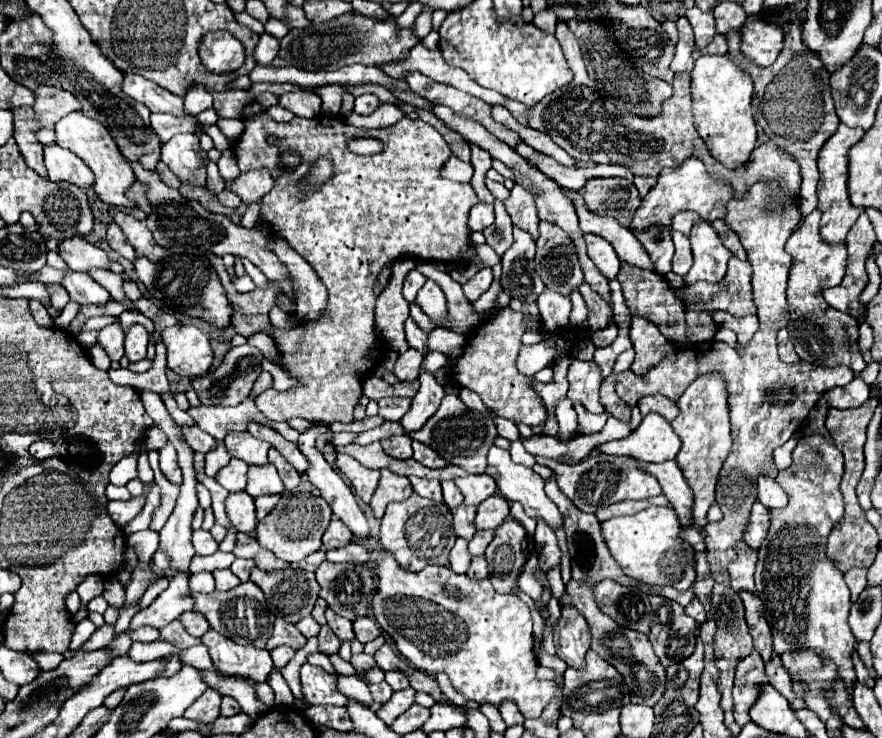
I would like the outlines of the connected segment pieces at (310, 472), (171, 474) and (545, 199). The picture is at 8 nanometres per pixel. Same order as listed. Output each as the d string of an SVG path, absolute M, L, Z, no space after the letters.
M312 428L310 432L306 432L306 434L302 434L300 438L298 438L298 442L296 442L296 446L302 450L302 454L306 456L306 460L308 460L308 470L304 472L304 476L320 490L320 496L330 504L330 508L332 508L332 512L334 512L334 516L338 516L350 530L352 530L352 534L360 540L360 542L364 542L364 544L368 544L368 540L362 540L362 538L366 538L368 536L368 532L370 532L370 528L368 528L368 520L366 520L366 516L364 516L364 512L360 510L360 506L358 506L358 502L356 502L356 498L352 496L352 490L346 486L346 482L340 478L340 474L336 472L336 470L332 470L330 468L330 464L324 460L324 456L316 450L316 446L314 446L314 440L316 440L316 436L318 436L318 432L316 432L316 428Z
M166 444L160 450L160 470L172 483L181 484L182 472L178 462L176 462L176 450L172 444Z
M434 106L434 110L432 110L448 128L452 128L454 132L458 132L458 134L462 134L462 138L464 140L468 140L470 144L478 144L480 148L484 148L486 152L490 152L490 156L492 158L498 158L498 160L502 160L512 172L514 172L514 176L516 176L516 182L522 186L522 188L526 188L528 192L532 192L534 194L534 204L536 204L536 210L538 210L538 218L540 220L544 220L544 222L550 222L550 224L556 224L556 226L560 226L568 236L570 236L570 240L572 240L576 254L578 254L578 262L580 263L582 272L584 272L584 280L592 286L592 290L594 292L598 292L608 304L610 304L610 286L608 286L608 280L600 274L600 270L594 266L594 262L590 262L590 258L588 258L588 254L586 254L586 243L584 240L584 233L580 229L578 216L576 214L576 210L574 210L574 204L570 202L570 198L564 194L564 190L562 190L562 186L560 184L556 184L552 178L548 178L546 174L542 174L540 170L536 170L526 158L522 158L520 154L516 154L508 144L504 144L502 140L498 140L498 138L494 138L484 126L478 126L478 124L474 124L474 122L470 122L470 120L464 120L464 118L458 118L458 116L454 116L454 112L452 110L446 110L444 106Z

